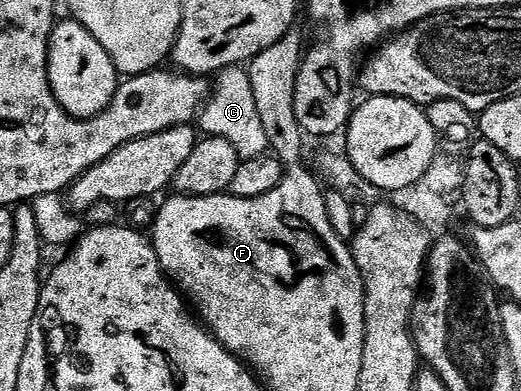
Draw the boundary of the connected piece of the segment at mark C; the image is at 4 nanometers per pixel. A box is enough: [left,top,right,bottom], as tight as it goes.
[199,66,269,159]

